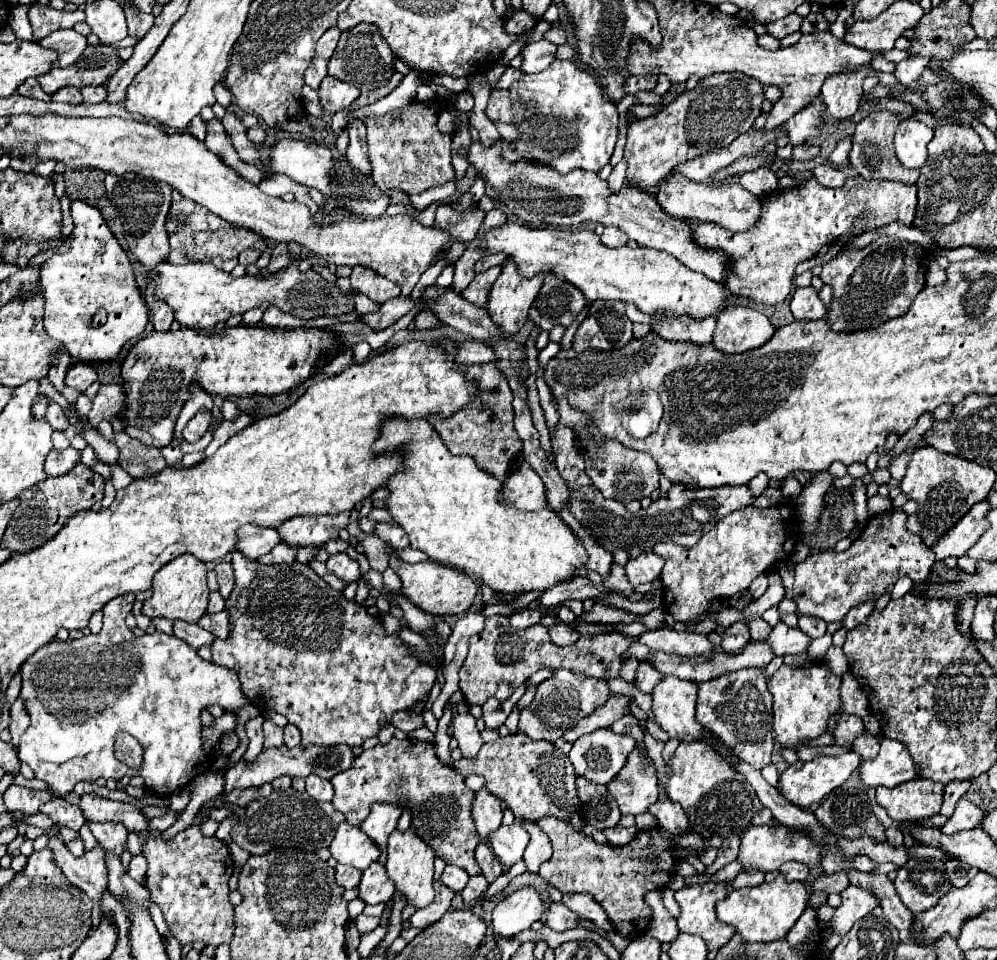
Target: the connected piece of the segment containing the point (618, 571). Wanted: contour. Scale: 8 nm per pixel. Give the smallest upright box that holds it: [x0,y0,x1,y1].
[604,564,634,596]

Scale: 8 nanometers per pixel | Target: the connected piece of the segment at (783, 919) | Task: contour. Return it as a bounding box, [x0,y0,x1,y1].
[716,874,808,942]

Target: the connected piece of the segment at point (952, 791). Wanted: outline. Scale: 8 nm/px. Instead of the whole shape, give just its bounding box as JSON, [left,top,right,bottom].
[940,780,972,816]

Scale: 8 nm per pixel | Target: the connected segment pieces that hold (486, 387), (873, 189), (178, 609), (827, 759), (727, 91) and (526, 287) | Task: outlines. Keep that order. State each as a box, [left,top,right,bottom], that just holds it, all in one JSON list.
[[430,362,522,480],[684,176,916,306],[142,554,210,624],[778,752,860,808],[624,72,764,188],[486,258,546,334]]

